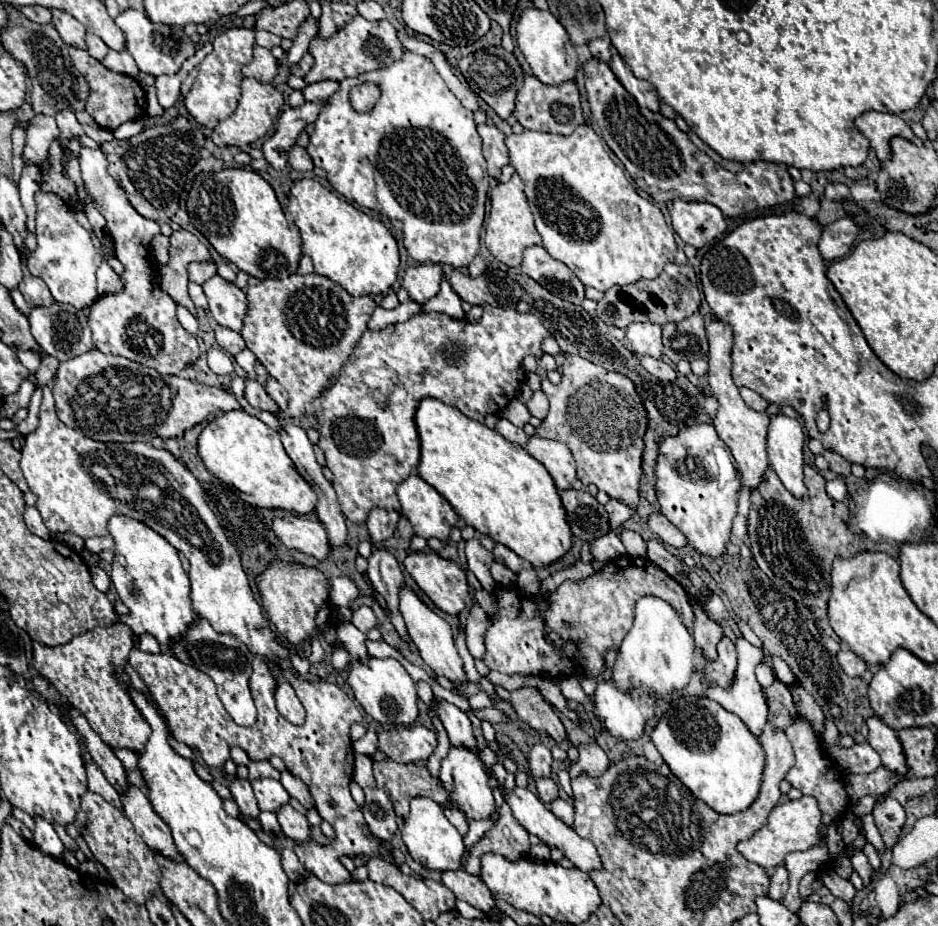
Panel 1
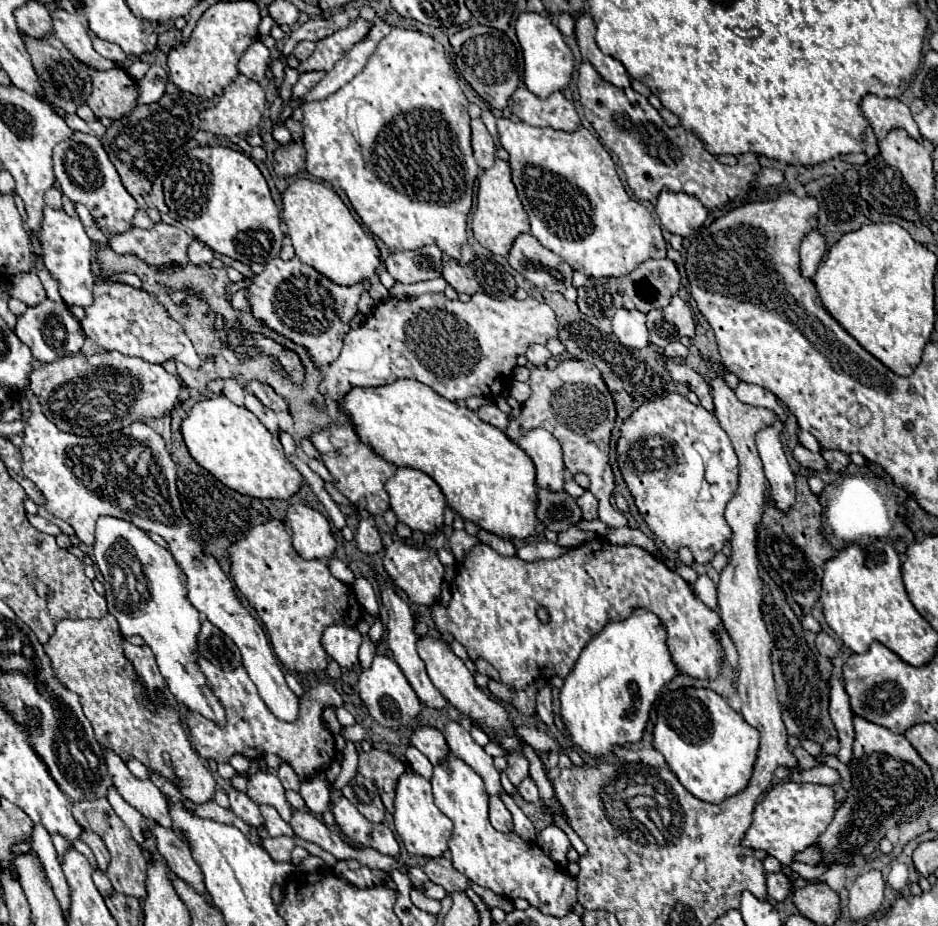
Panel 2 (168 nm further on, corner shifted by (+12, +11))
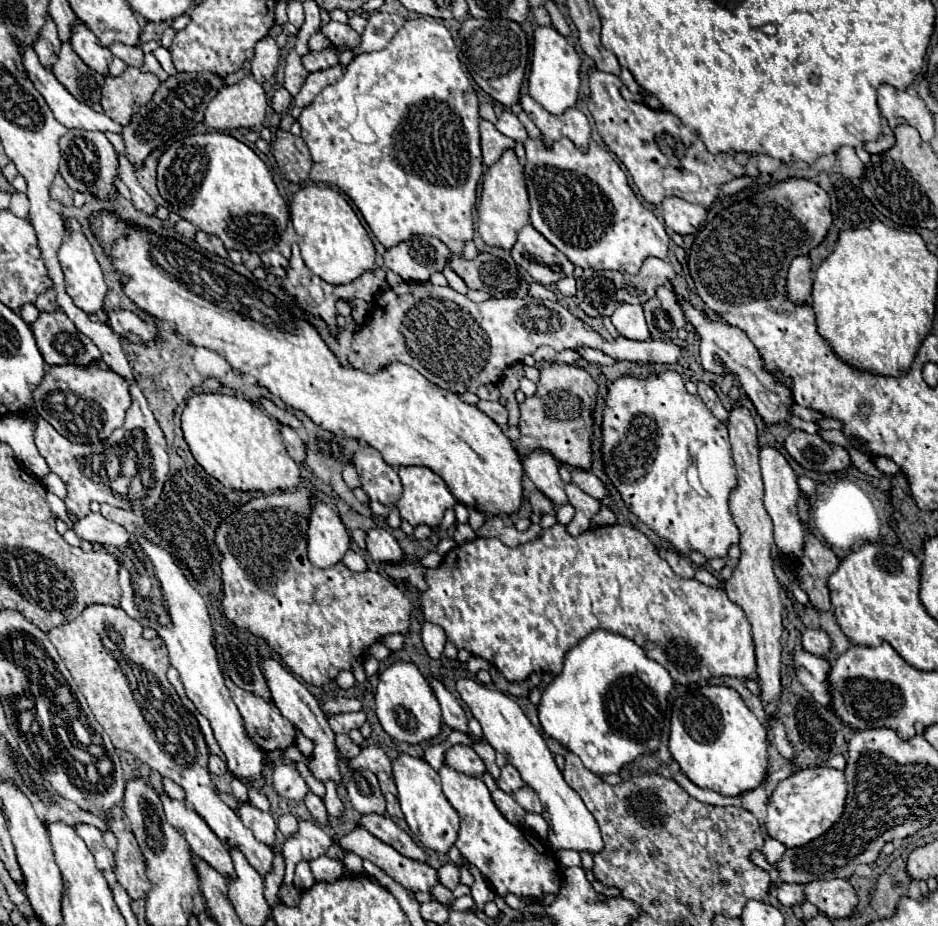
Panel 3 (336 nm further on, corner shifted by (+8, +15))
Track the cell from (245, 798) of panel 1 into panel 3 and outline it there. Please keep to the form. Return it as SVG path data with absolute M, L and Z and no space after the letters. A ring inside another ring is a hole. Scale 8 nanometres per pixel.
M238 800L238 814L240 814L244 826L248 826L258 840L274 846L274 842L276 842L276 836L274 836L276 834L276 820L272 818L270 812L262 812L256 806L252 806L250 802Z

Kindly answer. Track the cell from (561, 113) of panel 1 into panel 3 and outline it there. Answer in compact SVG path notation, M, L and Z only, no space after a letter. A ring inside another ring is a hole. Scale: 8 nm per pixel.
M532 96L520 98L522 110L530 116L530 120L540 128L546 144L552 144L554 140L560 140L562 136L568 136L578 148L586 150L590 140L590 122L578 108L568 108L564 114L556 116L542 108Z

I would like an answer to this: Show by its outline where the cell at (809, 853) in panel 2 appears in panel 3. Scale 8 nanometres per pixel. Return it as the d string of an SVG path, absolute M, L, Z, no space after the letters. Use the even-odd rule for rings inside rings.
M770 837L765 839L764 846L761 848L761 852L771 865L777 862L783 856L785 851L786 847L782 843Z

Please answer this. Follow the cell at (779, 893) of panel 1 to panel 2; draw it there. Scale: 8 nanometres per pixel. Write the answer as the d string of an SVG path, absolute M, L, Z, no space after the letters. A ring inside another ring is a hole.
M778 872L778 874L768 874L766 876L766 884L768 884L768 894L776 900L776 902L784 902L790 894L792 894L792 884L790 884L790 876Z

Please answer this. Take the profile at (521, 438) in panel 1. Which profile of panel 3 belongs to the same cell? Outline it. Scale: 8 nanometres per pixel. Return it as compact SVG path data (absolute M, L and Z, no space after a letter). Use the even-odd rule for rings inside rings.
M480 400L476 404L486 416L490 416L498 426L506 426L508 424L508 410L500 404L500 402L484 402Z

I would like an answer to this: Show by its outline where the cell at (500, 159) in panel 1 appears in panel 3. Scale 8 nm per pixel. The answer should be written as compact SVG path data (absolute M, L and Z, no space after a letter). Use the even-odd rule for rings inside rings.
M480 120L480 138L482 138L480 144L482 144L482 156L486 166L494 164L502 156L502 152L514 144L510 138L500 134L496 126L488 120Z

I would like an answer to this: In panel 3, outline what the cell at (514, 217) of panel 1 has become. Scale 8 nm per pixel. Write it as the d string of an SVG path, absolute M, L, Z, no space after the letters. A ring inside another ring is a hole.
M504 150L500 160L492 164L482 178L482 194L478 206L478 232L488 246L498 246L512 250L518 232L530 222L528 192L522 176L522 164L518 162L514 150Z

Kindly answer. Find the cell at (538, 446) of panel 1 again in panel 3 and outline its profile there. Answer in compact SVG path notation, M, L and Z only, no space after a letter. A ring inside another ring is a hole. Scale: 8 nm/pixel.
M536 448L524 456L522 464L524 464L526 476L534 482L534 486L540 492L544 492L554 502L554 506L562 506L568 502L564 494L564 482L558 474L560 462L552 452Z

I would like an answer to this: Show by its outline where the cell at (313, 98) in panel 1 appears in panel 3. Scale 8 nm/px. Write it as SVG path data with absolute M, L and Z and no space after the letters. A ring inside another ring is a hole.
M334 66L334 68L326 68L326 70L318 70L318 72L308 74L308 78L306 78L306 82L302 84L298 96L294 98L296 106L298 106L298 108L308 106L308 104L314 100L314 96L316 96L322 88L326 88L326 86L338 82L340 78L342 78L340 66Z

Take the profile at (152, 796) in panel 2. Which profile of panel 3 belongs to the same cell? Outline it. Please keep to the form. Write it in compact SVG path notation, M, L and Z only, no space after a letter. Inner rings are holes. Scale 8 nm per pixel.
M160 794L168 822L182 832L188 846L206 860L214 870L224 876L230 876L232 860L228 854L228 846L208 828L208 824L198 816L198 812L186 806L184 800L174 800L166 794Z

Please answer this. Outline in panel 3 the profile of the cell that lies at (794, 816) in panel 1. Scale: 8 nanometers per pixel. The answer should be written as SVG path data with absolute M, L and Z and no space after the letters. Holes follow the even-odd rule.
M804 768L782 780L768 800L768 816L764 820L766 834L786 848L796 848L822 836L844 812L846 780L844 772L834 768Z

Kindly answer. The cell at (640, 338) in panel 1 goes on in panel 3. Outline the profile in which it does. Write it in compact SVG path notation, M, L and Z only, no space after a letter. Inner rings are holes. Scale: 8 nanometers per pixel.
M620 304L610 318L616 330L620 332L620 336L628 340L648 340L650 338L644 312L642 312L642 304Z

